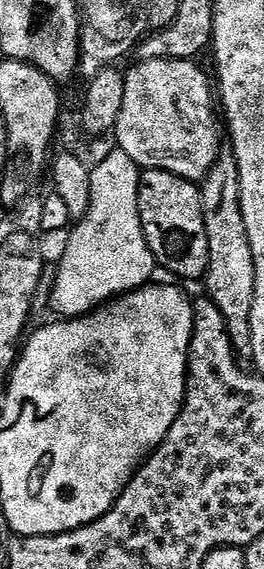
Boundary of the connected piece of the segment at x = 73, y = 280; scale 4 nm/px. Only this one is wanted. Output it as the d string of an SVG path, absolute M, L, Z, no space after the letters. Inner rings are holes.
M112 149L108 158L103 158L99 163L94 163L91 171L91 207L87 215L81 219L83 234L79 230L70 231L71 239L67 242L63 258L59 262L59 271L55 274L55 283L51 286L51 306L56 310L60 319L84 317L96 308L110 303L112 300L148 285L152 281L151 269L156 269L157 263L147 247L147 241L141 228L139 219L139 176L141 167L121 149ZM103 218L112 226L111 231L99 226Z

